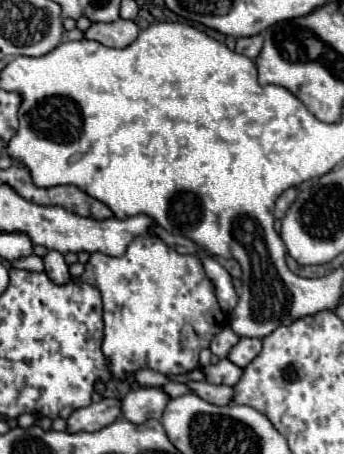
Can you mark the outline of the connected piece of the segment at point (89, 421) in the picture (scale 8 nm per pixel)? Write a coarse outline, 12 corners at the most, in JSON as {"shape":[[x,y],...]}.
{"shape":[[103,398],[75,410],[67,432],[97,432],[121,416],[121,402]]}

